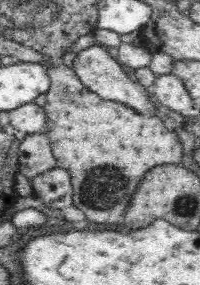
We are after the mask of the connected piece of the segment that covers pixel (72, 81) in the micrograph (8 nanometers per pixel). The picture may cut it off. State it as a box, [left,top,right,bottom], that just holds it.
[17,24,183,224]

